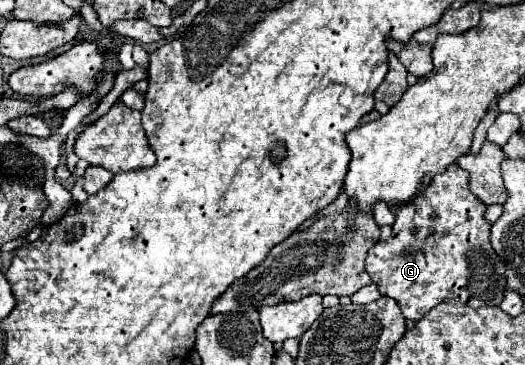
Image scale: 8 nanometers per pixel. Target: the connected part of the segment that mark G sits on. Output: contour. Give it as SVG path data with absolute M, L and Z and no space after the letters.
M456 163L450 165L444 173L436 175L422 195L398 207L392 237L388 241L376 243L374 249L368 251L366 271L382 295L398 301L406 319L420 321L432 307L446 299L458 299L468 307L498 305L502 301L506 291L504 265L490 245L490 225L484 221L484 211L486 205L468 189L468 173Z

